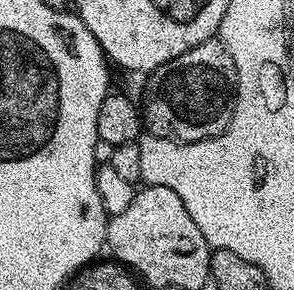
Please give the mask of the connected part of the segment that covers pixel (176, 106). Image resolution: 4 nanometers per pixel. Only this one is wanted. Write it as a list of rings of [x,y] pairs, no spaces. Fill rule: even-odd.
[[[220,40],[191,47],[179,59],[171,59],[171,63],[154,69],[144,81],[143,125],[154,137],[172,137],[178,143],[201,141],[222,133],[231,119],[237,95],[237,72]]]

